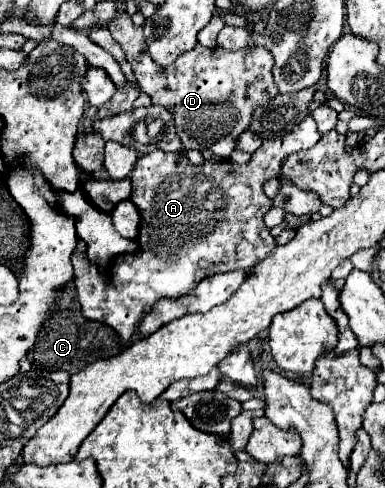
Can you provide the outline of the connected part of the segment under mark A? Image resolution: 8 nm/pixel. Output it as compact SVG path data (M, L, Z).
M306 116L304 122L300 122L292 132L288 132L282 138L266 140L254 154L248 164L234 164L234 162L204 162L202 166L194 166L186 156L170 154L156 150L152 154L144 154L138 158L130 180L136 184L136 196L132 202L140 208L142 214L142 228L138 236L140 244L140 256L120 256L116 264L112 264L112 284L104 284L100 280L100 274L96 272L96 264L90 264L84 256L84 244L78 242L72 264L74 264L74 284L78 290L78 300L82 306L82 314L90 320L100 320L108 326L112 326L120 338L122 344L130 340L130 336L136 330L136 324L142 318L144 306L152 306L156 300L168 296L180 296L188 294L200 278L216 272L226 270L250 270L254 264L264 260L268 252L274 250L276 242L270 234L270 230L264 224L264 214L272 208L272 200L264 194L262 184L266 178L276 178L280 172L282 158L288 154L308 150L318 142L320 134L316 128L316 122L312 116Z

